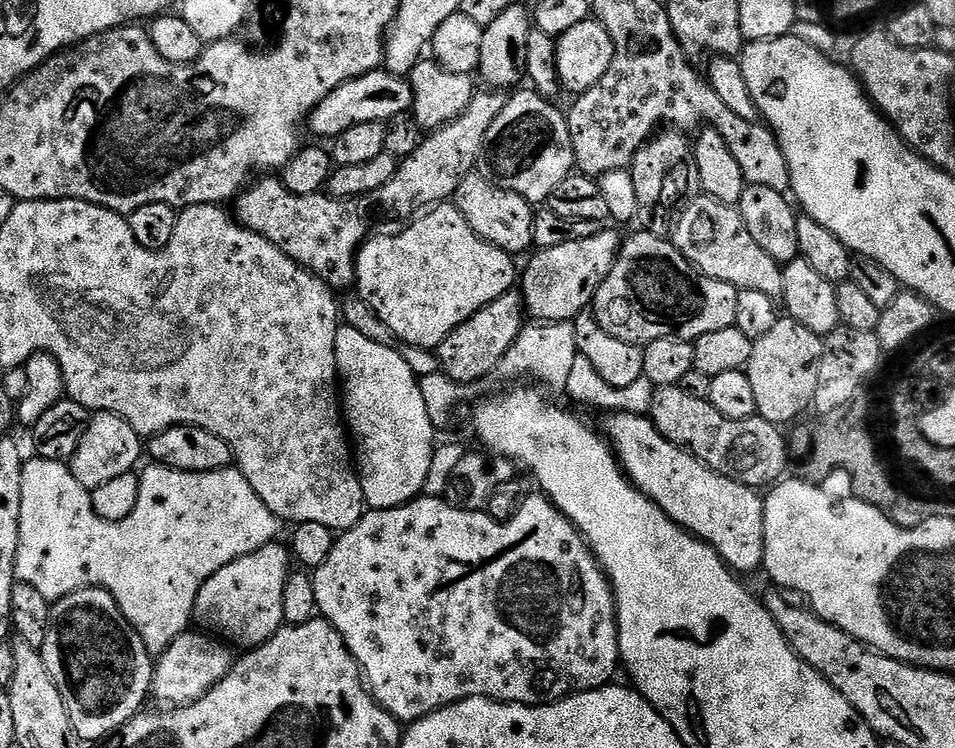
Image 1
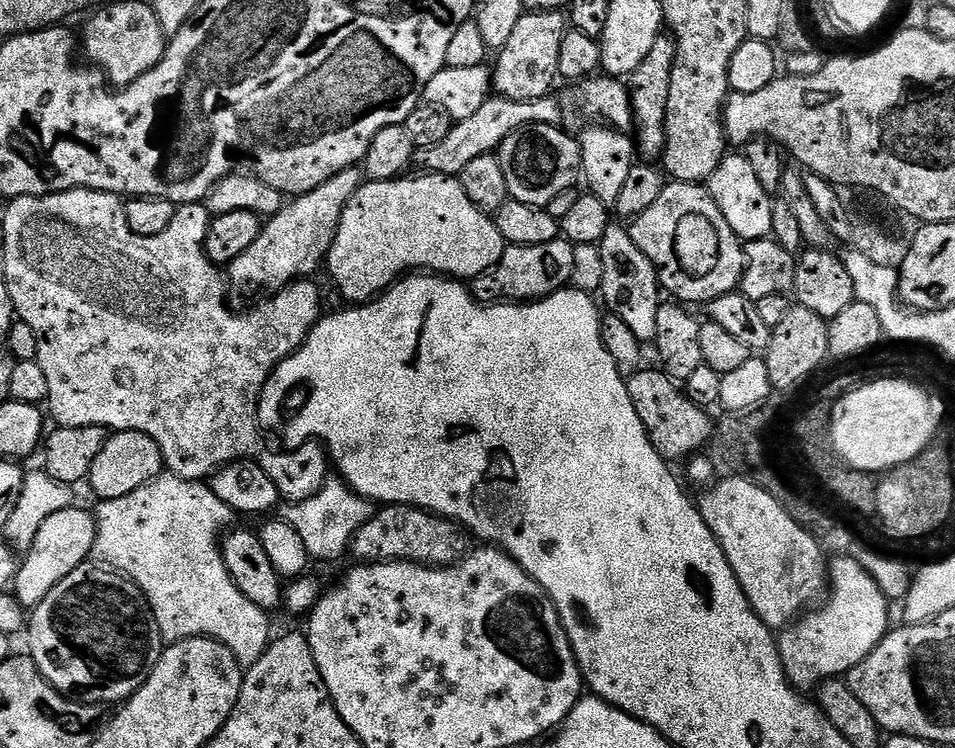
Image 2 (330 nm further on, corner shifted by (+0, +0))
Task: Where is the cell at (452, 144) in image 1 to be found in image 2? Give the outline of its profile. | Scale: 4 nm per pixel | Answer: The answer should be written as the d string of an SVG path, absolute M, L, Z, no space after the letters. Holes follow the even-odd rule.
M563 11L528 12L511 32L506 46L499 49L500 56L492 68L492 87L495 95L511 100L537 100L549 95L558 84L560 71L558 58L562 38L566 31L566 16Z

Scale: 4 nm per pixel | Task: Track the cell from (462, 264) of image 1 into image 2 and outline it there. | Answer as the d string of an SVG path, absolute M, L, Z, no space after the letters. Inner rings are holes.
M416 174L413 180L404 180L397 178L395 180L368 180L360 185L355 194L350 198L346 210L342 212L342 218L338 222L338 234L328 251L326 261L326 272L332 275L332 280L336 283L336 288L345 296L345 301L359 306L373 298L379 297L381 293L392 287L397 280L413 270L423 270L428 274L439 274L449 278L455 278L461 282L470 282L478 274L490 270L502 258L506 247L502 234L498 234L498 226L495 219L489 213L478 210L474 202L470 202L470 197L466 195L466 190L462 190L459 179L455 176L438 176L435 174Z

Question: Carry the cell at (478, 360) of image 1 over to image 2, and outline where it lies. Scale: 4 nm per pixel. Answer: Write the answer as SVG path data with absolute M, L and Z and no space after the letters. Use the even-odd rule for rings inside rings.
M563 238L554 242L542 242L542 246L507 245L497 264L470 281L470 291L485 305L545 300L569 283L571 271L574 270L574 252L571 242Z

